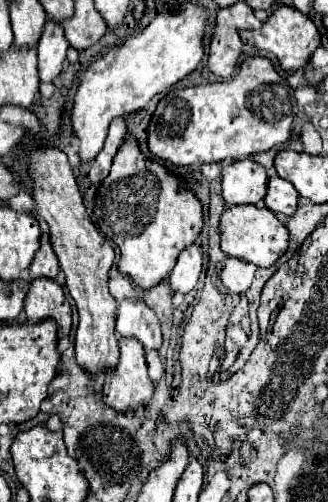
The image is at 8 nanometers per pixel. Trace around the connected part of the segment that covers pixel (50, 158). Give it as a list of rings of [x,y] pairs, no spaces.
[[[59,148],[37,150],[29,158],[29,174],[33,178],[33,198],[39,218],[49,224],[51,246],[65,272],[67,290],[77,304],[79,326],[75,336],[77,364],[91,376],[107,374],[119,364],[119,342],[115,334],[117,302],[113,300],[107,280],[115,260],[113,246],[105,240],[95,224],[89,220],[83,196],[77,184],[77,176],[67,160],[67,154]]]

